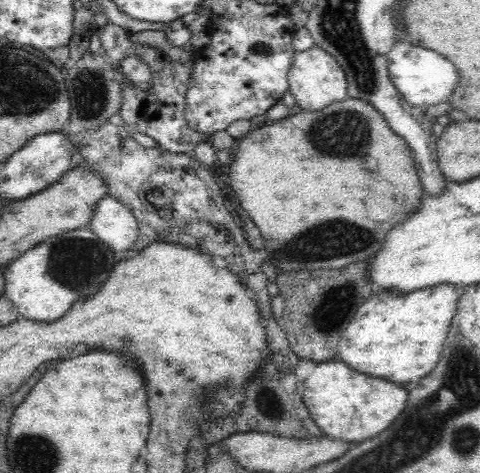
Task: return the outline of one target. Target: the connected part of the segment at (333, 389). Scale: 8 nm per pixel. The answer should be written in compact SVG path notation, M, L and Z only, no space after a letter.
M341 361L316 363L314 372L304 380L304 398L299 398L322 434L350 443L362 442L384 432L406 406L409 392L398 384L364 376Z

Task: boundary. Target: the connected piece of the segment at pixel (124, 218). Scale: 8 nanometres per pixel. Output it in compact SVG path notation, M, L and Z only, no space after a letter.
M106 195L93 210L89 228L112 252L130 250L137 241L137 220L120 200Z

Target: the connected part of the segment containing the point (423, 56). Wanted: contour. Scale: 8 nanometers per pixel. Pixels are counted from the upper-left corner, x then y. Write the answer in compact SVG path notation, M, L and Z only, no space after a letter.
M396 42L388 54L390 81L398 89L398 94L413 107L424 107L446 102L450 93L458 86L458 74L454 66L438 52L426 50L406 42Z

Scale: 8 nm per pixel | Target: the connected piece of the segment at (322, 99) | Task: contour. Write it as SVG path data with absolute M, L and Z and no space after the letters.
M309 46L306 51L296 51L288 74L289 93L304 111L322 110L325 106L347 99L347 79L344 69L328 52L318 46Z

